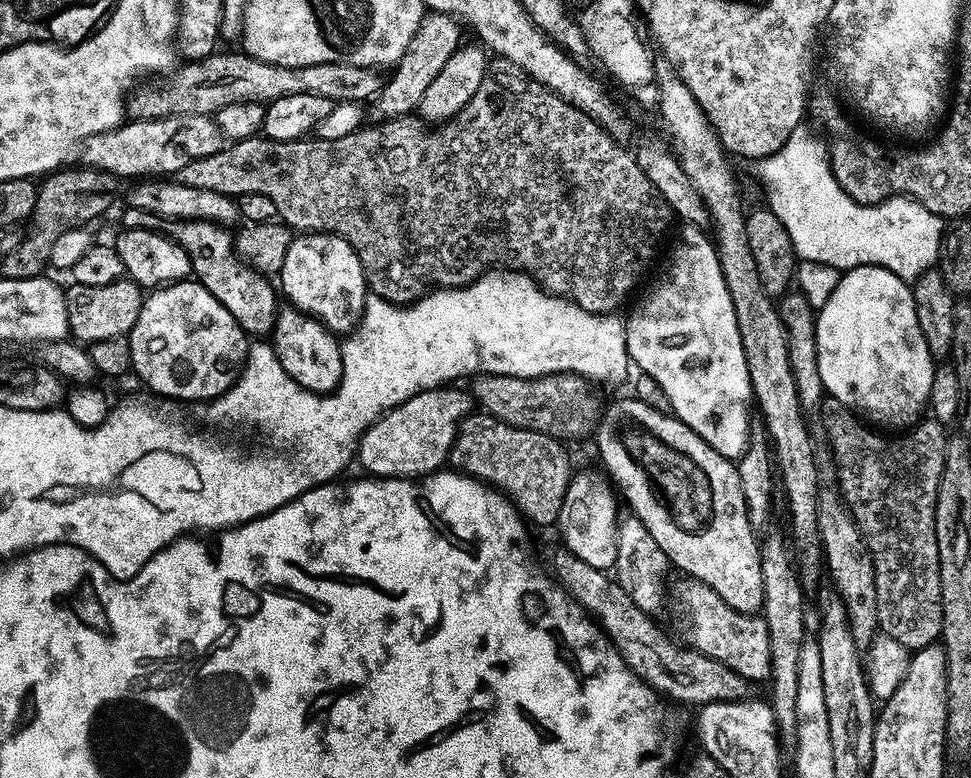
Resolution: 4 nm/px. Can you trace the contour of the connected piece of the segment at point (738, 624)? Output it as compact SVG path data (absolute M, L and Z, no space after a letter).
M699 582L689 583L684 592L684 604L692 619L692 640L702 655L724 663L742 678L755 682L767 681L772 674L770 662L770 634L763 615L734 610L710 586Z

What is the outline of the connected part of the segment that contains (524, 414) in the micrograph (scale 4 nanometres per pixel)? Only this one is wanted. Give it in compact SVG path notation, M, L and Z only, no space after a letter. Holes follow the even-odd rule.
M553 374L530 378L481 375L475 384L475 403L479 407L481 404L484 407L481 409L487 415L515 428L547 432L549 436L563 438L565 441L576 440L579 436L591 437L598 420L598 413L602 408L602 404L600 406L596 401L595 394L588 389L589 381L575 374ZM536 416L544 421L536 420Z

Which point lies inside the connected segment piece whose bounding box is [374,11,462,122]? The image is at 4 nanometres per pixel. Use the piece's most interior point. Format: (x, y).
(437, 39)

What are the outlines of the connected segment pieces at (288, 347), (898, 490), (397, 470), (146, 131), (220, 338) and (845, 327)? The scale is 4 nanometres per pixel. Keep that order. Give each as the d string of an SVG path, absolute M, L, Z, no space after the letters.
M281 307L276 313L276 326L270 333L270 343L282 370L286 370L286 374L290 374L298 386L311 392L327 394L336 391L340 385L344 373L341 341L315 316L309 316L299 308Z
M935 418L917 423L910 434L897 435L900 436L897 440L883 440L871 432L871 427L868 428L851 424L848 420L840 420L829 426L832 456L836 459L835 483L849 512L856 519L868 553L872 555L878 590L880 632L894 638L894 642L902 642L906 649L924 648L940 640L944 621L940 605L940 563L938 538L934 534L934 514L937 512L938 482L942 478L949 433L945 425Z
M445 386L431 388L419 392L414 398L399 404L378 417L360 437L358 445L358 464L365 468L365 473L376 478L423 478L445 467L452 451L452 444L456 441L456 434L460 431L461 421L473 411L474 400L460 389L460 386Z
M164 116L160 120L132 120L84 141L83 163L89 168L100 168L103 172L110 172L117 178L123 178L123 176L164 178L169 174L179 174L182 166L190 162L218 154L225 144L226 137L212 116Z
M195 278L178 280L149 291L127 338L132 355L131 371L140 375L146 387L153 388L160 396L203 402L215 400L236 383L250 347L249 337L238 326L234 314L230 314L230 310L226 310L226 306L222 306L222 302L218 302L218 298L214 298L214 294Z
M867 264L849 268L841 275L834 294L830 294L830 302L818 309L816 353L825 393L838 403L869 416L873 425L908 430L925 415L936 368L926 338L922 338L922 326L918 326L909 281L898 279L890 270Z

